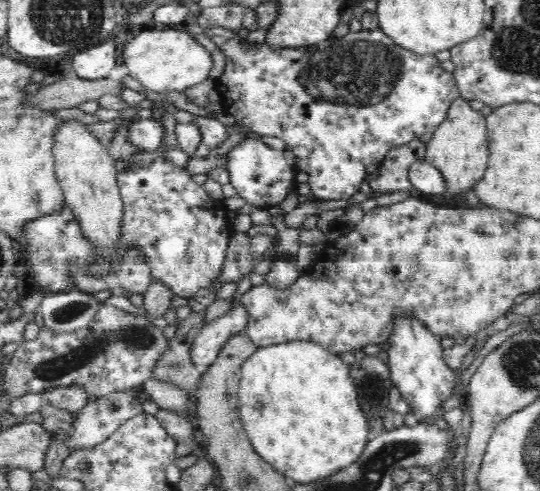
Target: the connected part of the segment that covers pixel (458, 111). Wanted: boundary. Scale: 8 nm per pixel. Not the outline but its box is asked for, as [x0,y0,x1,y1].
[425,98,488,194]

